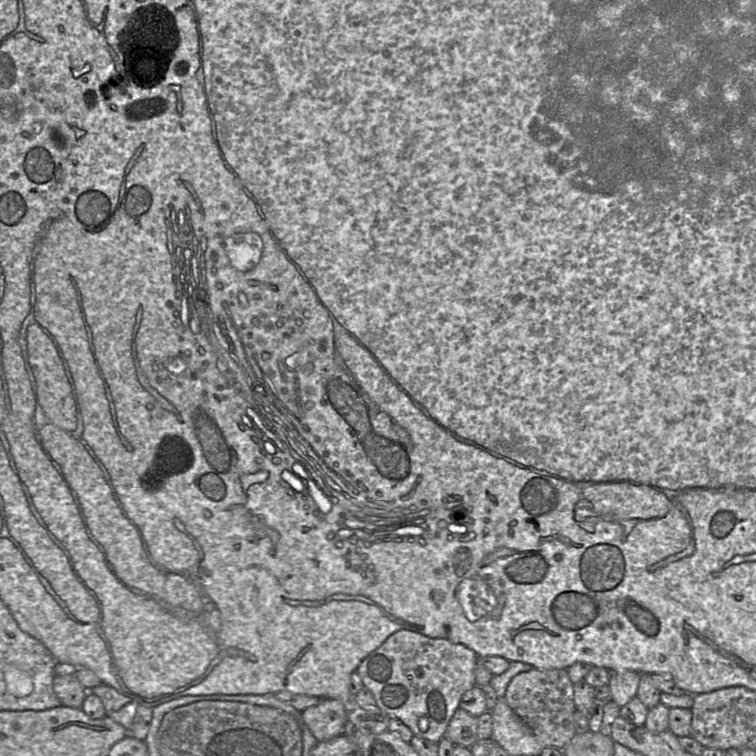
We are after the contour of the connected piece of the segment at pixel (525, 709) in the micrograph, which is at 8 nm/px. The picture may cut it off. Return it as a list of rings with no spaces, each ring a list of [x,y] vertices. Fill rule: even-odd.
[[[532,668],[512,678],[504,699],[544,747],[562,750],[576,734],[573,718],[576,711],[573,686],[566,669]]]

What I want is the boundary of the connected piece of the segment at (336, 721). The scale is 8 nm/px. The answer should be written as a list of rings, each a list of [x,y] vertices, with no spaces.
[[[320,698],[317,705],[308,707],[302,719],[317,741],[326,741],[343,735],[347,710],[340,700]]]

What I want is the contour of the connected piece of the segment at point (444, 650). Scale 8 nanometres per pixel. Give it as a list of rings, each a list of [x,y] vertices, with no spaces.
[[[403,629],[391,634],[380,647],[367,655],[356,671],[383,712],[389,717],[400,719],[414,735],[438,743],[459,708],[462,696],[475,686],[477,658],[478,655],[463,644]]]

